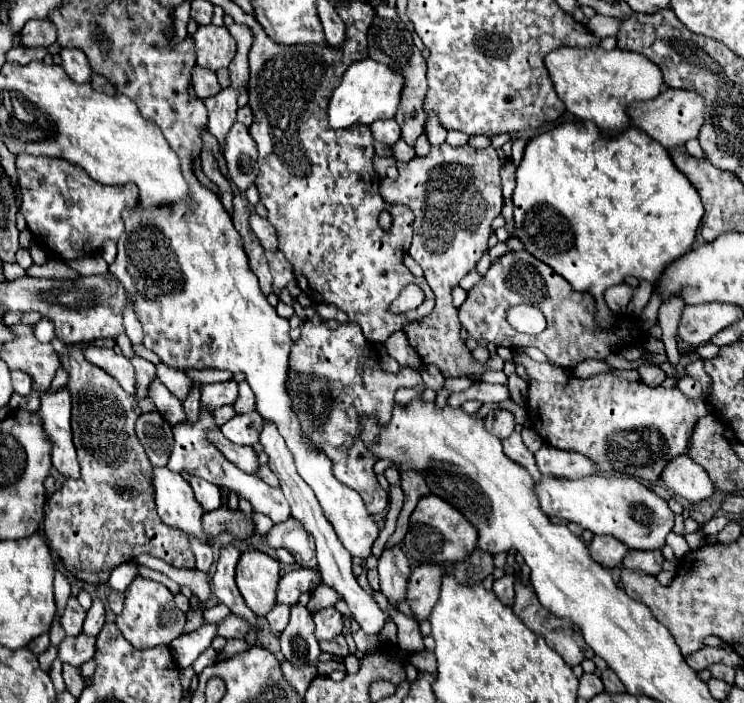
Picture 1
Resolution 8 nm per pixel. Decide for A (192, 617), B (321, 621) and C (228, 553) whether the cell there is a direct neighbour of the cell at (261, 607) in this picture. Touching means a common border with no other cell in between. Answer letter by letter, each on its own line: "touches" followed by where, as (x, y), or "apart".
A: apart
B: apart
C: touches (238, 587)

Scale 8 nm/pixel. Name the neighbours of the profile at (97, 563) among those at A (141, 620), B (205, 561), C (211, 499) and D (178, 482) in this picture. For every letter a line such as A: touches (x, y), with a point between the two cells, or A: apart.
A: apart
B: touches (192, 551)
C: apart
D: touches (156, 509)

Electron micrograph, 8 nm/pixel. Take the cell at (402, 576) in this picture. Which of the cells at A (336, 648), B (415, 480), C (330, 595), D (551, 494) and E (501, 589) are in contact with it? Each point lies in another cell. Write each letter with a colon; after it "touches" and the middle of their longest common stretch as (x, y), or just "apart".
A: apart
B: touches (391, 546)
C: apart
D: apart
E: apart

